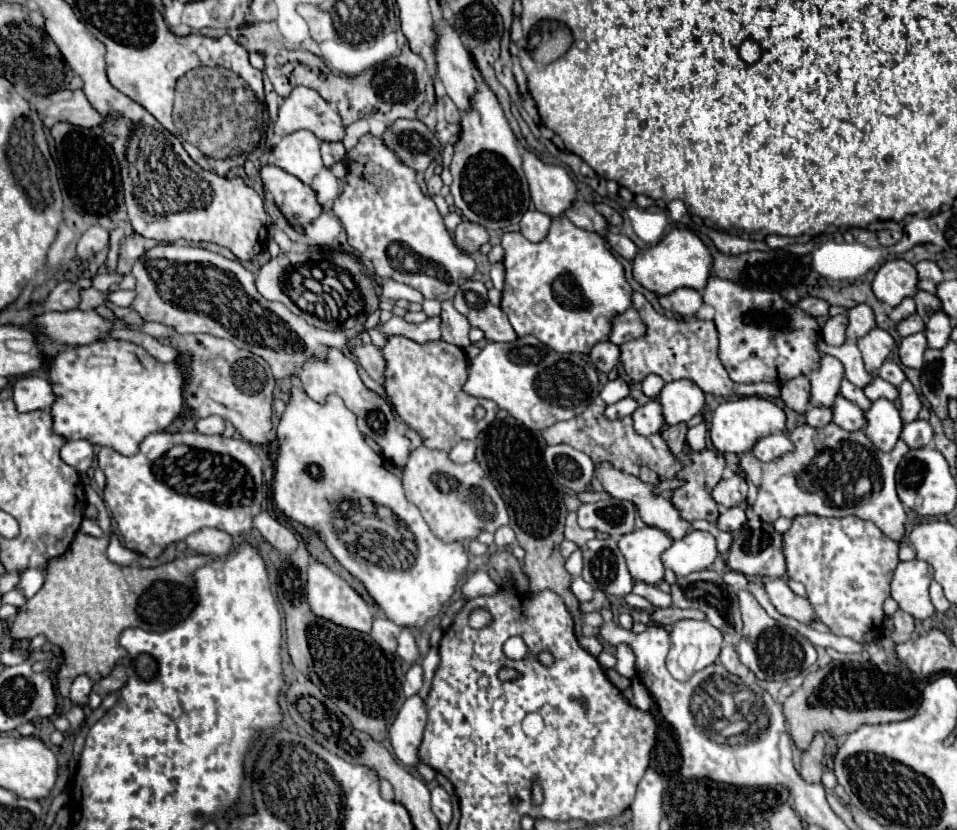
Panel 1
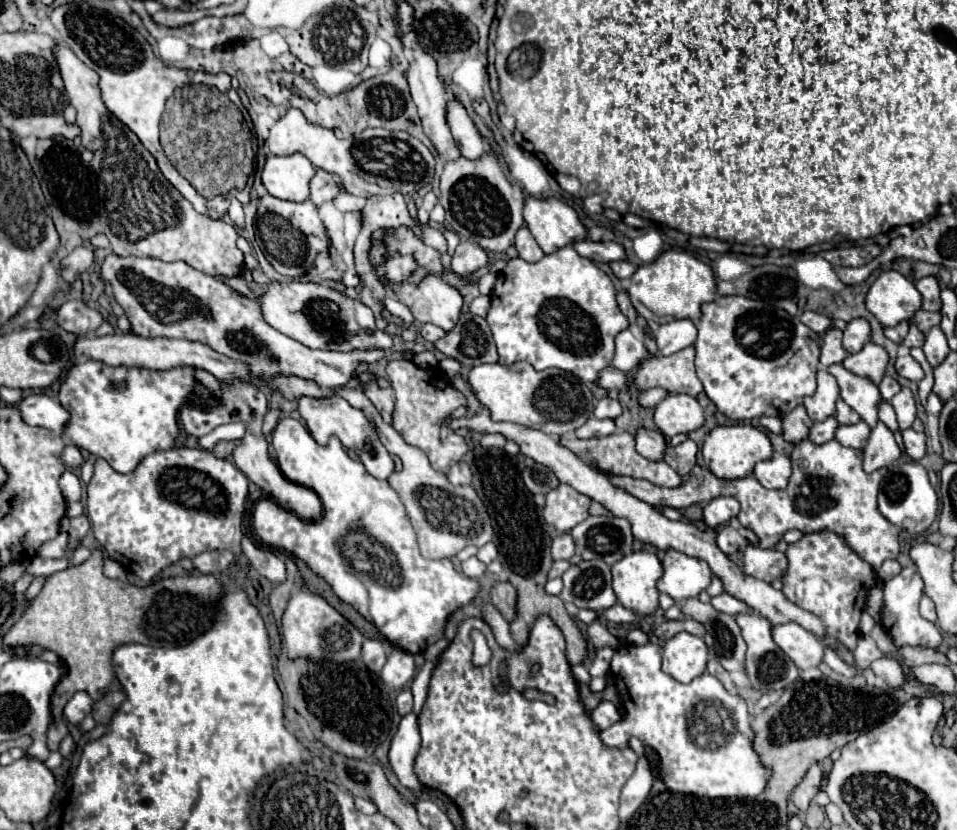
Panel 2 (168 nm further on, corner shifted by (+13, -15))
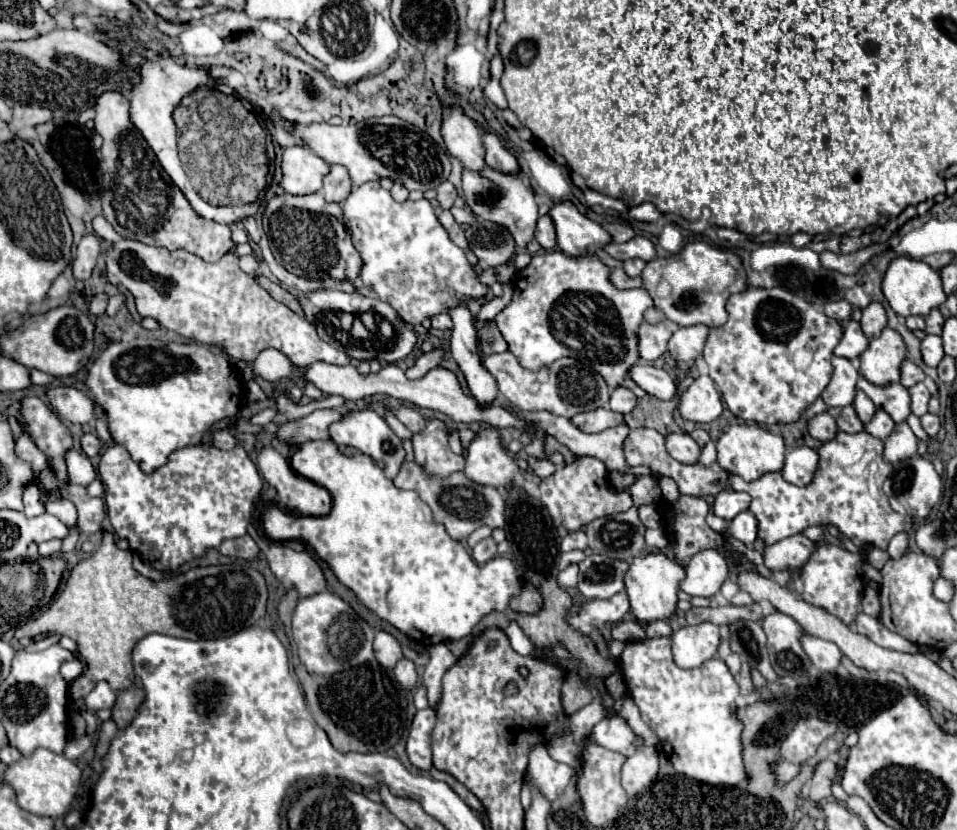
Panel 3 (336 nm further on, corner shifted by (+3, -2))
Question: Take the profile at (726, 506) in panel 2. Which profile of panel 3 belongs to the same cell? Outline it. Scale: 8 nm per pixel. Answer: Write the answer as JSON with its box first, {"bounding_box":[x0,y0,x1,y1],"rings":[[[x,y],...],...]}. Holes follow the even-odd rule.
{"bounding_box":[713,491,751,521],"rings":[[[721,491],[715,497],[715,505],[713,511],[717,517],[723,517],[727,521],[731,521],[733,517],[737,517],[741,511],[745,511],[749,507],[751,499],[747,493],[739,493],[739,491]]]}

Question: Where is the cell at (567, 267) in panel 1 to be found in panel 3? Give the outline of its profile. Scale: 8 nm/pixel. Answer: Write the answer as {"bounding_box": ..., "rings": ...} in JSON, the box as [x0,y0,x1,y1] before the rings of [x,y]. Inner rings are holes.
{"bounding_box":[493,251,653,389],"rings":[[[561,251],[535,255],[531,265],[517,271],[511,303],[493,319],[517,361],[537,371],[561,357],[589,363],[611,389],[621,387],[629,367],[639,361],[637,331],[653,299],[643,287],[621,291],[609,283],[609,267],[595,255],[567,257]]]}

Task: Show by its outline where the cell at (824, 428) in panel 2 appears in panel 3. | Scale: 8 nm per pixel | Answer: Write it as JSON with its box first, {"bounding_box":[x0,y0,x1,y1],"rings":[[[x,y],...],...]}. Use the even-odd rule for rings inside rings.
{"bounding_box":[837,405,863,433],"rings":[[[853,405],[843,407],[841,415],[837,417],[837,425],[839,425],[839,429],[845,431],[845,433],[861,433],[861,431],[863,431],[863,423],[861,423],[861,419],[857,417]]]}

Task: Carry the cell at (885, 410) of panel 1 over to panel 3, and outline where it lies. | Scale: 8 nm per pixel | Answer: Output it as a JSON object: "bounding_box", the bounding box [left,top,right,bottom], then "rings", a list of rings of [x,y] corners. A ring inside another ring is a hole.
{"bounding_box":[883,423,919,463],"rings":[[[899,423],[899,425],[895,425],[895,429],[889,435],[889,439],[885,441],[883,457],[889,463],[909,459],[909,455],[917,453],[917,445],[919,445],[919,439],[911,431],[911,427],[907,423]]]}

